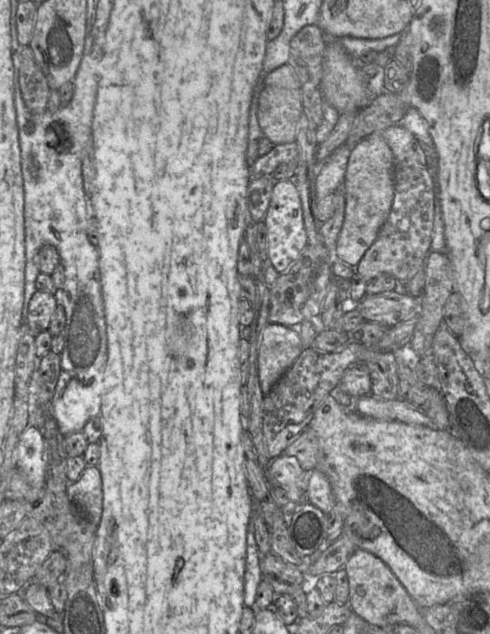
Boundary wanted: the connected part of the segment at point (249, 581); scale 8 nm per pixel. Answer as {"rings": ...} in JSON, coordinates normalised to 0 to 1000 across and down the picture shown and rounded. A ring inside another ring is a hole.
{"rings":[[[512,819],[504,838],[504,879],[498,907],[498,953],[520,957],[524,927],[537,907],[531,894],[531,872],[520,852],[520,830]]]}

